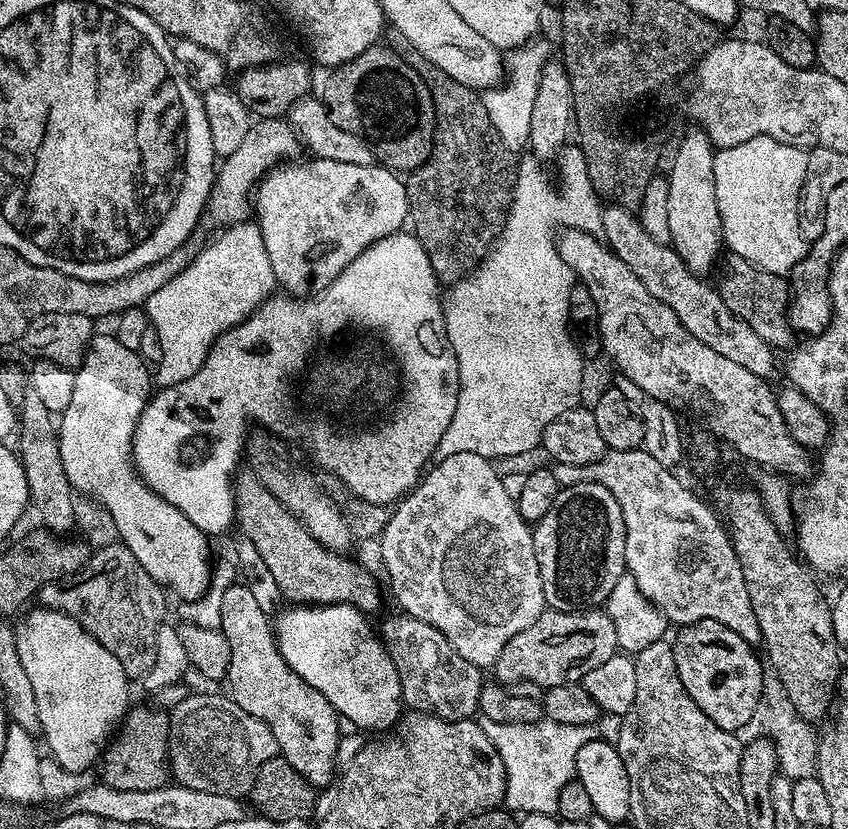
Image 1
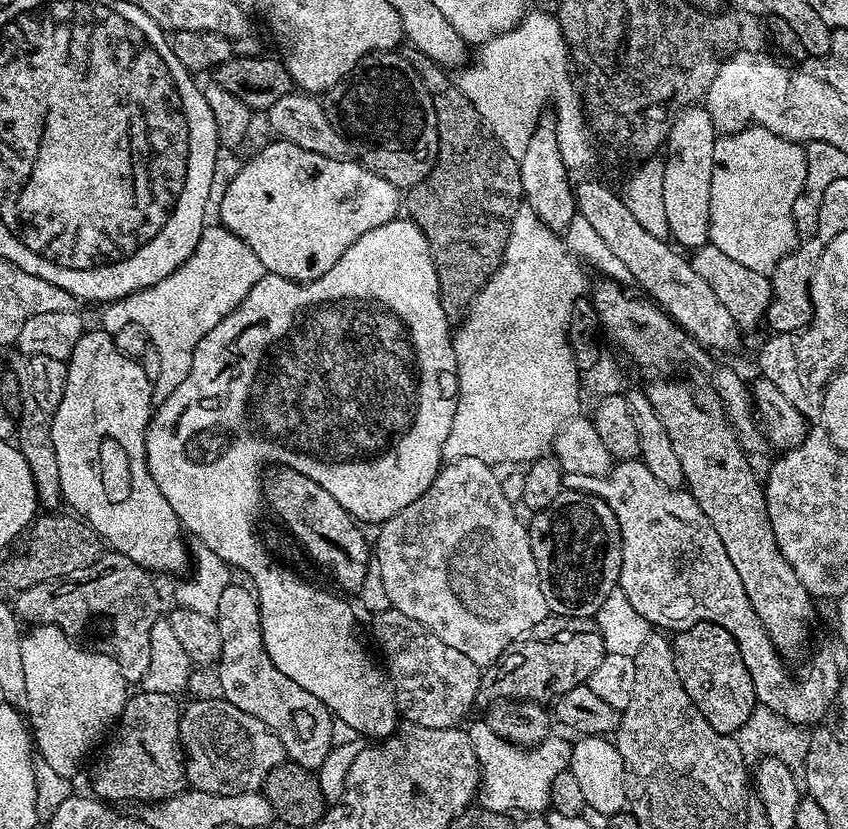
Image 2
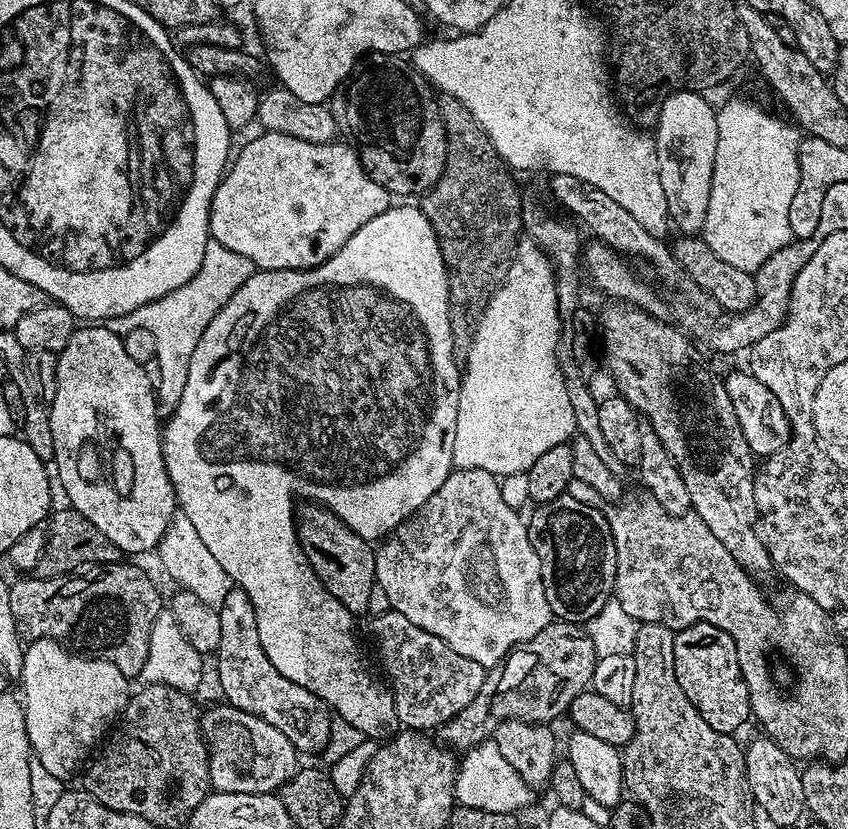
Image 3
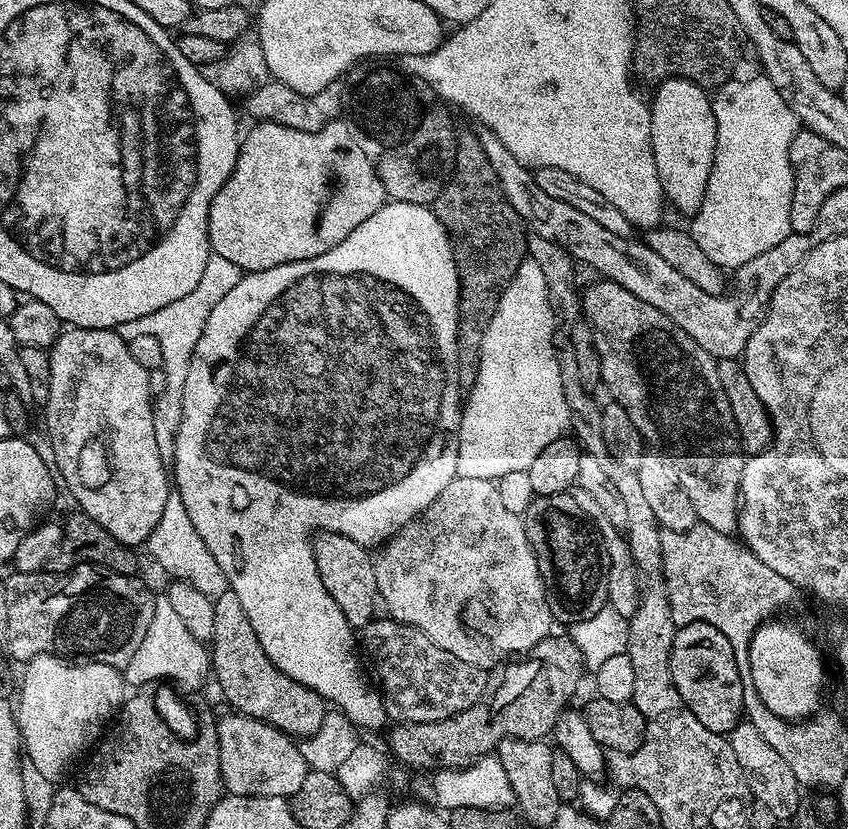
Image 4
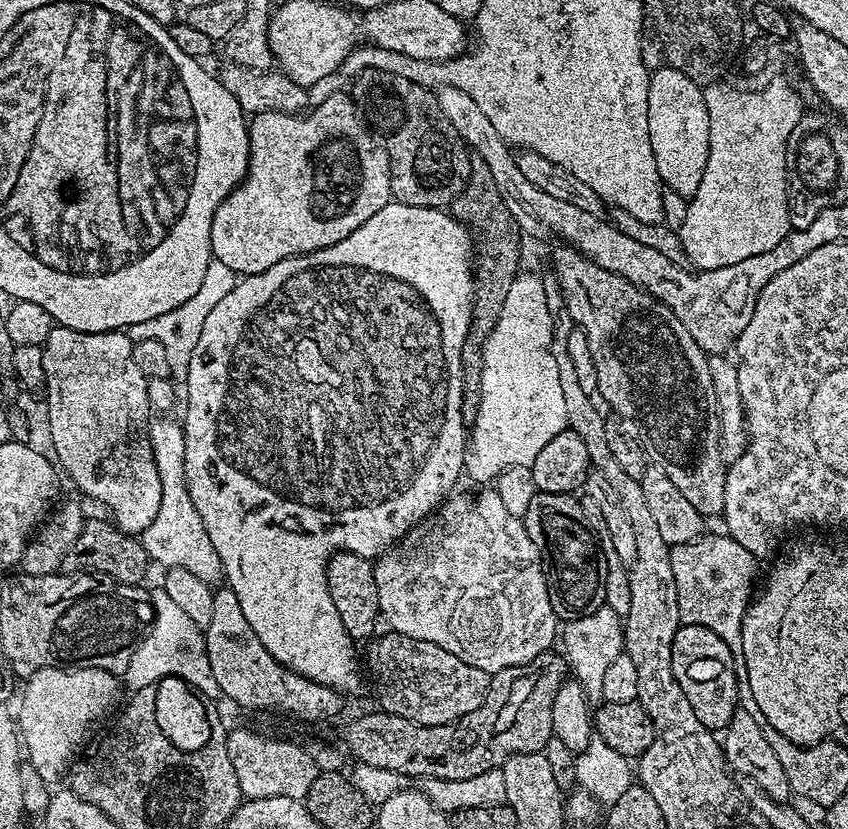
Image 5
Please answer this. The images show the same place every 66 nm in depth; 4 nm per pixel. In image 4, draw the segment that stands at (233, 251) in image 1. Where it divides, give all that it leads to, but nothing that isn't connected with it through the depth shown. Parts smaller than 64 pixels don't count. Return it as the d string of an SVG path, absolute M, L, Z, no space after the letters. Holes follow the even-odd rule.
M212 254L206 262L206 270L202 270L202 278L198 278L198 286L186 294L186 298L178 298L178 302L170 302L170 306L162 306L162 310L154 310L154 314L146 314L134 322L122 322L115 328L122 339L129 341L139 338L142 334L151 334L158 338L162 346L163 370L166 376L166 390L155 397L152 405L154 418L154 438L158 442L158 454L165 462L171 461L174 446L178 438L178 426L182 426L182 402L184 401L184 387L186 374L190 370L190 358L194 354L194 346L198 346L198 338L202 338L202 330L206 326L206 318L234 286L238 286L242 269L234 266L226 258Z

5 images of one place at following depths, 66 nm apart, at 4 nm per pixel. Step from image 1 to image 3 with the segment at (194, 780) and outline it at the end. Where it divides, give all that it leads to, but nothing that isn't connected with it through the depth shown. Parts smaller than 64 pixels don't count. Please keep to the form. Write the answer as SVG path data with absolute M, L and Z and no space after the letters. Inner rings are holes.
M227 702L219 703L213 708L205 707L200 718L200 733L208 747L211 787L217 792L234 794L266 794L283 788L284 783L298 770L298 753L290 738L286 738L282 730L274 730L274 726L270 726L270 722L266 722L261 716L246 714L246 710L238 710Z

